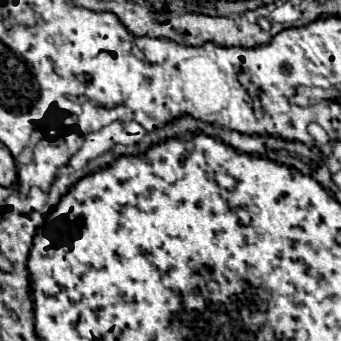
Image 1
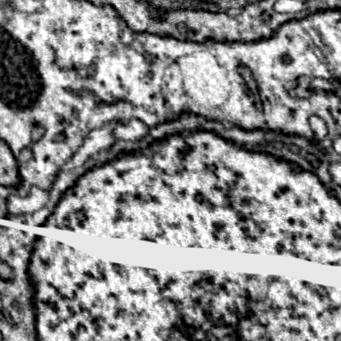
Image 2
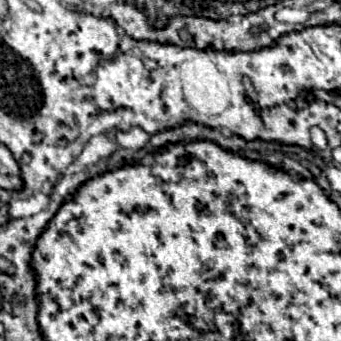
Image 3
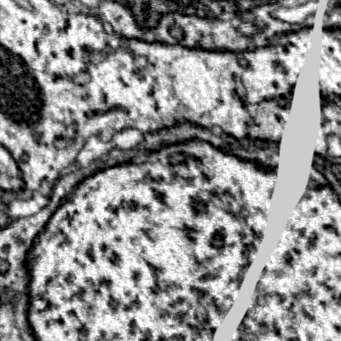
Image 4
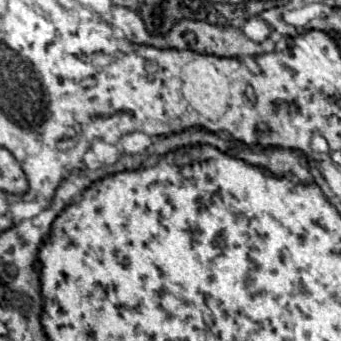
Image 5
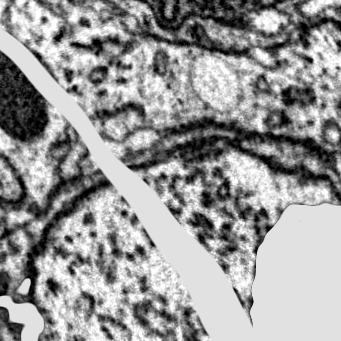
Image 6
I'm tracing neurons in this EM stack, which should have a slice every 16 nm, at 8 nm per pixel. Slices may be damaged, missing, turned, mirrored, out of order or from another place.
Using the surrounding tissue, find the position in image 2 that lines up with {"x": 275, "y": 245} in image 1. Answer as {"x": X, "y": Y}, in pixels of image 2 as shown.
{"x": 275, "y": 238}

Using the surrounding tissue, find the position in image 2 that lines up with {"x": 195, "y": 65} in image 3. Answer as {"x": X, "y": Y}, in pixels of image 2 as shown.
{"x": 195, "y": 59}

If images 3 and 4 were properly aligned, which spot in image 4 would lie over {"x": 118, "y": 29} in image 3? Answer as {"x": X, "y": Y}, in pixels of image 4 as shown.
{"x": 107, "y": 25}

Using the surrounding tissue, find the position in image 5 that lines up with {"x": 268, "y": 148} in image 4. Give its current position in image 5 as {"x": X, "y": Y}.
{"x": 280, "y": 152}

